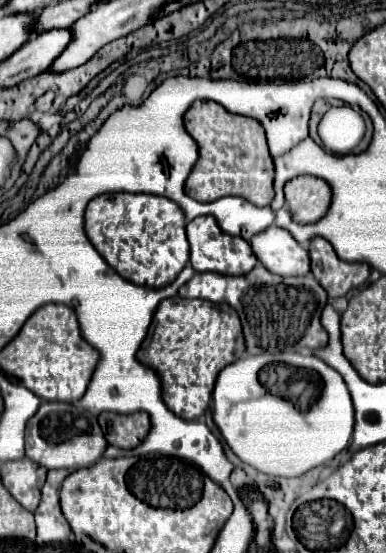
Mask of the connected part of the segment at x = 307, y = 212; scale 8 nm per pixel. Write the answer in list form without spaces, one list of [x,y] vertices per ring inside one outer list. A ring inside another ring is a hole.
[[[293,177],[285,183],[285,201],[289,205],[291,217],[297,223],[315,223],[319,221],[331,201],[329,185],[319,177]]]

